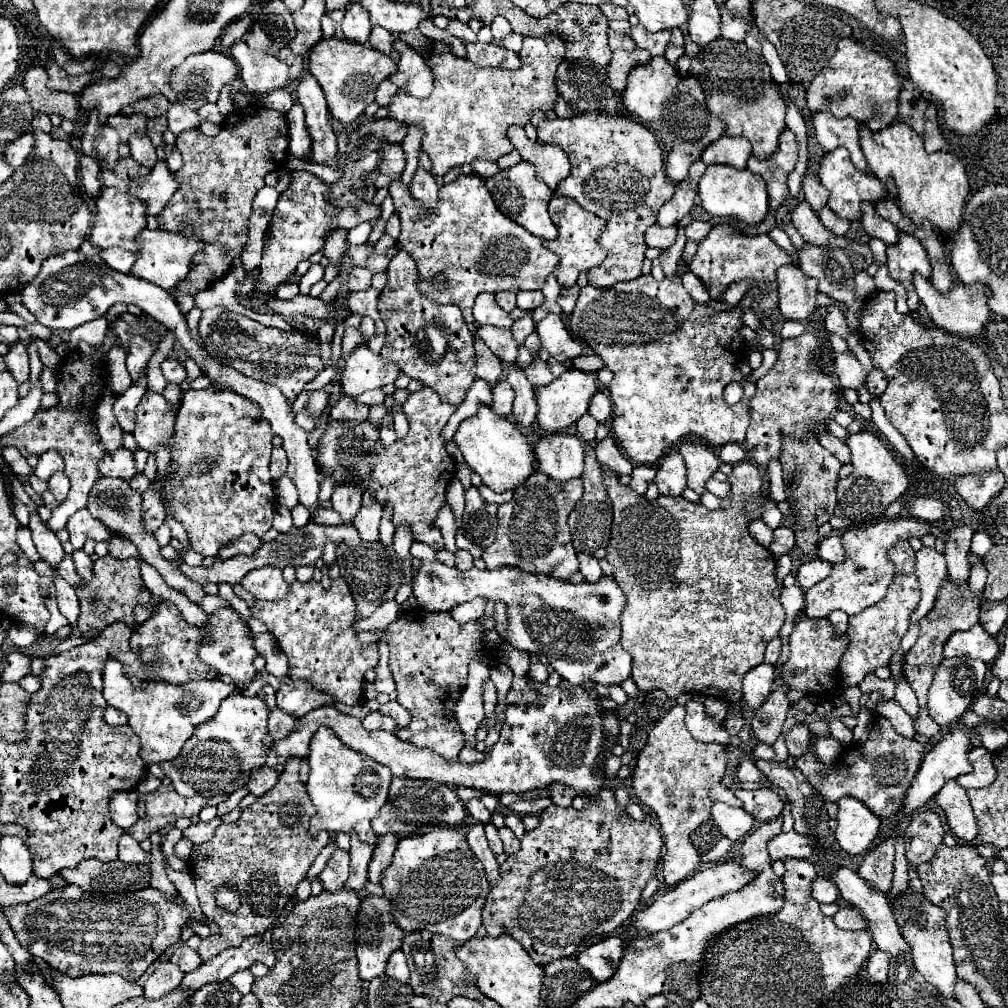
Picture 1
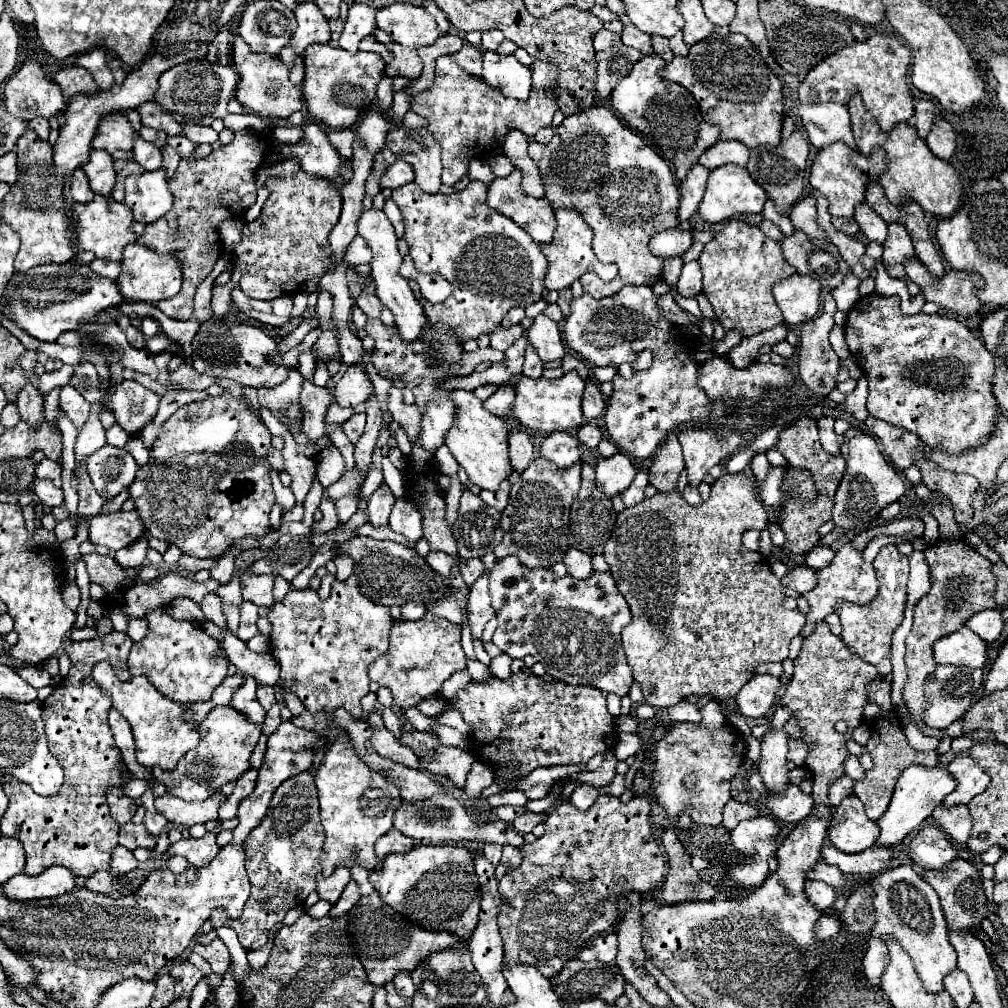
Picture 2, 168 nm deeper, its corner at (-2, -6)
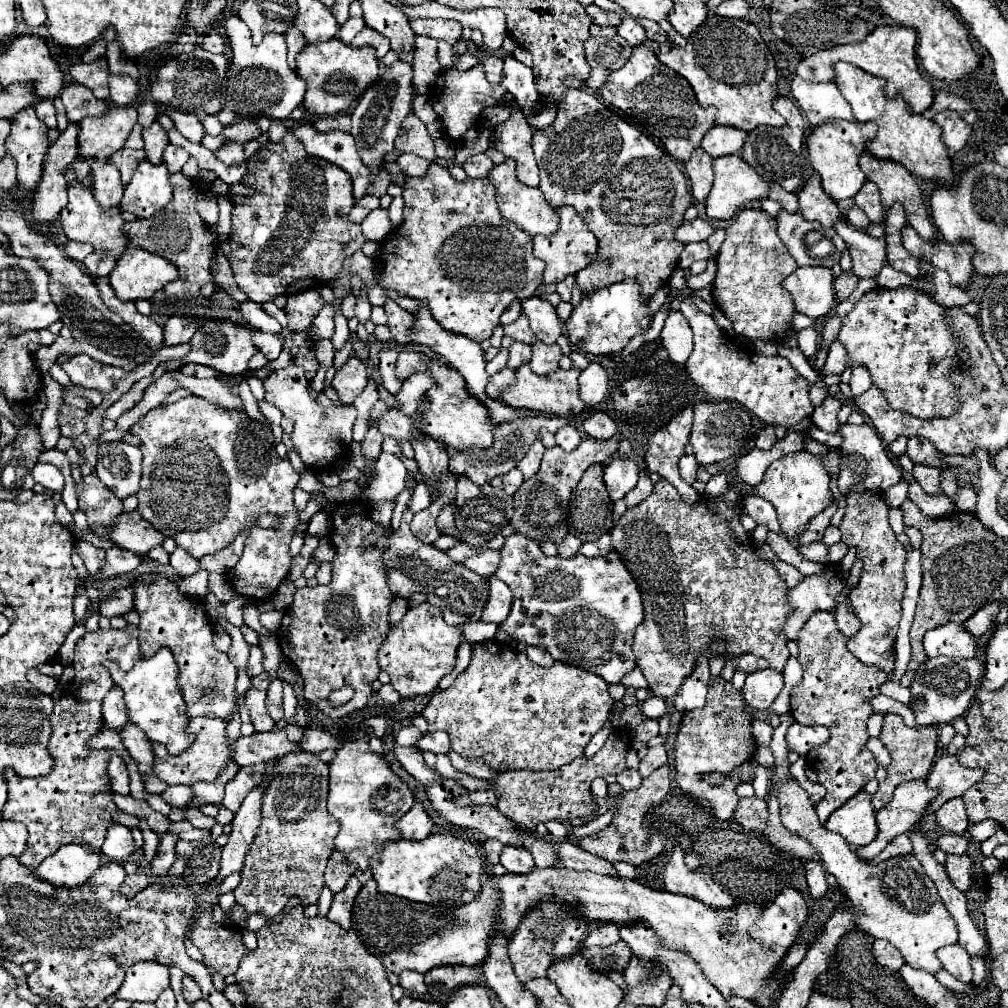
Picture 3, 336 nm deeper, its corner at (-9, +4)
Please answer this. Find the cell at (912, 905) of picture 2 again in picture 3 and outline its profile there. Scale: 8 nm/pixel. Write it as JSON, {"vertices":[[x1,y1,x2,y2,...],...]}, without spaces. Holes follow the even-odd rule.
{"vertices":[[790,777,778,789,780,799,780,819,788,831,810,841,810,845,820,853,820,861,826,871,836,877,838,885,846,891,850,903,860,913,856,917,856,927,874,939,890,941,904,957,904,961,916,969,936,973,942,965,936,957,940,947,958,941,958,931,952,915,946,911,934,881,924,873,924,867,914,855,898,855,882,863,860,861,848,841,842,835,830,833,816,817,816,809,808,799,806,791]]}

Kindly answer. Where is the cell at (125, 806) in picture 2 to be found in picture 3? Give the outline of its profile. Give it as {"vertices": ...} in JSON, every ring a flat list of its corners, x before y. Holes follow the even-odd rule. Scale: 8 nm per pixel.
{"vertices":[[108,749,108,775,112,781,112,791,120,793,120,795,130,795,130,779,128,779,128,771,126,771,126,763,122,761,122,757,114,751]]}

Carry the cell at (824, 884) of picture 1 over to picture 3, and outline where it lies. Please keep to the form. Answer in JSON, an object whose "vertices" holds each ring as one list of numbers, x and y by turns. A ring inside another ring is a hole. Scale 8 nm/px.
{"vertices":[[806,861,806,883,812,897,824,897,828,891,826,873,820,861]]}

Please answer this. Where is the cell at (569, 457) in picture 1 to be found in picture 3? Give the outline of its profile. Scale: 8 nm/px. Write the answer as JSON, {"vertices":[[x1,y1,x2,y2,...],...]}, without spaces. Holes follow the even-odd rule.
{"vertices":[[564,425,562,429,556,431,556,445,562,447,564,451,574,451,580,441,582,441,582,437,576,431,576,427,572,427,572,425]]}

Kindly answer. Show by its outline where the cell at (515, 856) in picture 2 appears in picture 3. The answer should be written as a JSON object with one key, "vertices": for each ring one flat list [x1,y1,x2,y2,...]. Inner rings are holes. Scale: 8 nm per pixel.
{"vertices":[[504,847,500,853,500,865,510,873,530,873,536,865,528,849]]}

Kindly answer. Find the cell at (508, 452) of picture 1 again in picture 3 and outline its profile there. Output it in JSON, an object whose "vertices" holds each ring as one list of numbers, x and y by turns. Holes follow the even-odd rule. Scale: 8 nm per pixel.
{"vertices":[[424,357,428,369,426,373,432,373,432,377,436,379,436,385,432,385,432,389,428,389,428,393,424,397,428,397,428,417,424,417,424,421,420,421,420,429,424,429,424,433,428,433,430,437,436,437,440,443,454,447,456,451,462,451,464,447,490,447,494,441,494,427,488,419,488,409,476,401,474,397,468,395,466,387,464,387,464,379,460,377,460,373,456,373,456,369]]}

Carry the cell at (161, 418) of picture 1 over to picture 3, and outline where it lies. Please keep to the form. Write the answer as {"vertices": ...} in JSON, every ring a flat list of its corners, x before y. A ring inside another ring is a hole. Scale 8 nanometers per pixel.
{"vertices":[[74,355,70,357,62,369,68,373,70,381,76,385,82,385,86,389,98,389,102,393,108,393,114,389,118,379,126,373,120,367,104,365,88,355]]}

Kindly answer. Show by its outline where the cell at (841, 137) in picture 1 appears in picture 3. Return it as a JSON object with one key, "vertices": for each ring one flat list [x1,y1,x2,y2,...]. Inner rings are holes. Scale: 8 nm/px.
{"vertices":[[794,75,790,89,810,125,818,125,822,121,832,119,854,119,850,103,842,97,834,83,812,83]]}

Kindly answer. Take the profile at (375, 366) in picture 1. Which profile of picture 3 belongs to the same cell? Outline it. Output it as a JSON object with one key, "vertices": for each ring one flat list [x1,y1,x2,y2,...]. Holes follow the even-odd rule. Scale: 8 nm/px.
{"vertices":[[352,357,344,363,344,367,336,369,336,375,332,379,332,387,338,393,338,399,344,405,350,405,366,387,366,367,358,357]]}

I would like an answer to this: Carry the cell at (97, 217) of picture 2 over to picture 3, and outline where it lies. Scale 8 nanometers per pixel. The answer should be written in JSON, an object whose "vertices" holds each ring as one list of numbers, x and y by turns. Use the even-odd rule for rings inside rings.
{"vertices":[[78,181,68,183,68,205,60,213,60,227,70,241,90,243,94,247,94,251,98,251,98,253,108,253,108,255,120,257,128,243,128,239,122,231,122,225,124,225,124,221,122,221,120,209,102,211,92,195,92,189,80,185]]}

